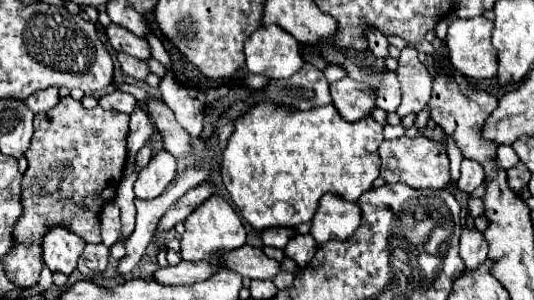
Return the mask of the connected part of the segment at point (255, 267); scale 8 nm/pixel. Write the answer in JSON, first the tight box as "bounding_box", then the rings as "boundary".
{"bounding_box":[221,245,281,279],"boundary":[[[243,245],[237,251],[229,251],[229,255],[221,255],[221,265],[231,267],[247,279],[273,279],[281,271],[277,261],[269,259],[261,249],[249,245]]]}

